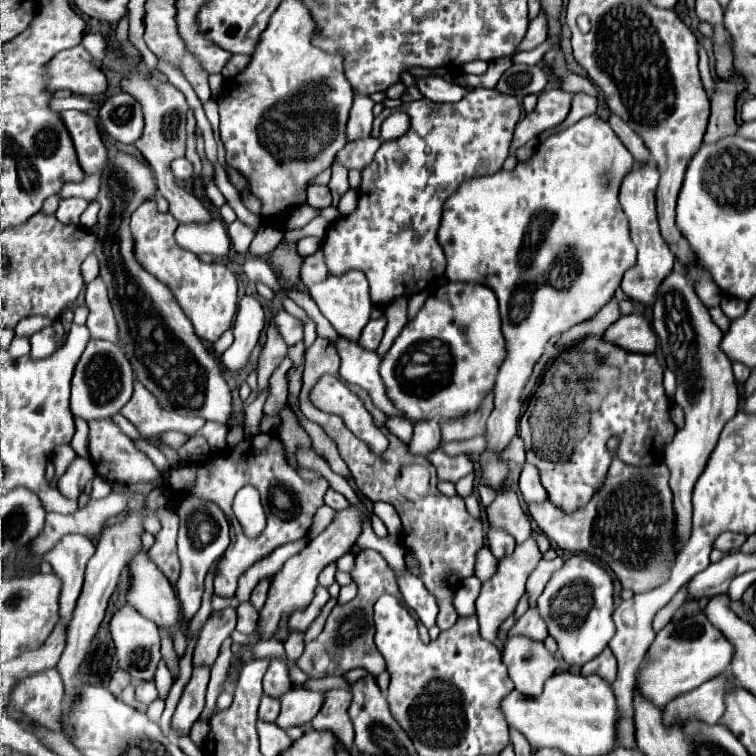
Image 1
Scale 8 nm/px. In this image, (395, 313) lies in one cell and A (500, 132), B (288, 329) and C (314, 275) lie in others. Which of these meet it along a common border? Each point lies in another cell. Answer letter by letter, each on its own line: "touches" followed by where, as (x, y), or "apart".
A: touches (396, 299)
B: apart
C: apart

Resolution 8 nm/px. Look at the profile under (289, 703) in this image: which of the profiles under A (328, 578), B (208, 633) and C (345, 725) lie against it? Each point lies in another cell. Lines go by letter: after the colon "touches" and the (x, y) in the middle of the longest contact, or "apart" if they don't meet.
A: apart
B: apart
C: touches (319, 708)

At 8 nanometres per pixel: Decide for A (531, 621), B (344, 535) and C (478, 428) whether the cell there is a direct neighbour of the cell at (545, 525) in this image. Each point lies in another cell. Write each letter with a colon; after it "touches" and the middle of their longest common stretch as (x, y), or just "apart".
A: apart
B: apart
C: apart

